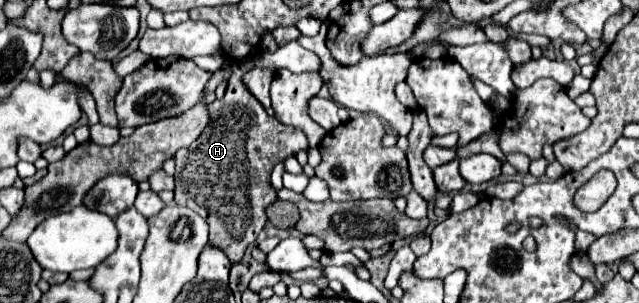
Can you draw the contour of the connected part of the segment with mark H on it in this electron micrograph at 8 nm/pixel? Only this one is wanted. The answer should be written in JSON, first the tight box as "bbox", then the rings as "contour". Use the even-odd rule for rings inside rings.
{"bbox":[174,57,308,263],"contour":[[[246,57],[242,61],[232,63],[232,75],[228,79],[226,95],[214,101],[208,107],[208,125],[202,135],[194,141],[194,145],[176,151],[176,187],[174,187],[174,201],[188,205],[198,215],[206,217],[210,225],[210,243],[224,249],[232,263],[240,261],[246,247],[256,241],[258,233],[266,223],[266,207],[276,201],[276,191],[270,187],[270,171],[272,167],[286,159],[288,155],[298,153],[300,149],[308,149],[308,139],[302,129],[290,127],[280,123],[276,117],[270,117],[262,103],[246,89],[242,75],[254,67],[254,59]]]}

